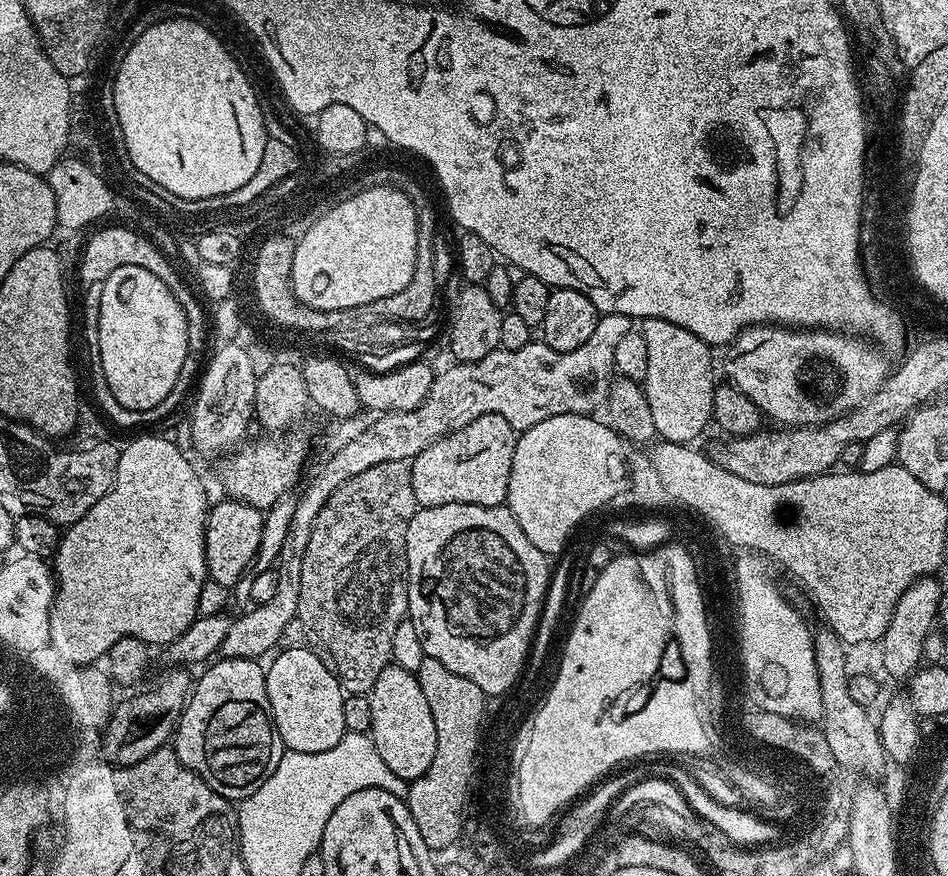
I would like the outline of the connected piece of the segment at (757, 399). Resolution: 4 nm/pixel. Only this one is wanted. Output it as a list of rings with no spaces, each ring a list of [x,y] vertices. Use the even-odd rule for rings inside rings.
[[[755,324],[752,328],[743,328],[735,340],[727,345],[726,352],[728,361],[724,364],[724,372],[728,375],[725,376],[727,383],[750,398],[769,421],[777,420],[777,425],[793,428],[830,423],[831,420],[853,411],[867,402],[890,375],[888,360],[884,357],[887,355],[883,351],[877,350],[867,339],[845,334],[840,330],[809,330],[779,324]]]

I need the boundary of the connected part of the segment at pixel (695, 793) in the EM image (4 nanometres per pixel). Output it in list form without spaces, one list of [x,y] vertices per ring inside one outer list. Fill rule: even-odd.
[[[654,762],[646,766],[633,765],[624,770],[624,779],[628,779],[628,788],[636,783],[641,783],[648,778],[660,778],[672,783],[681,793],[692,811],[703,820],[708,821],[714,828],[718,828],[720,832],[730,839],[737,846],[757,848],[767,844],[775,843],[780,834],[779,825],[773,821],[764,819],[761,815],[753,811],[746,811],[741,807],[726,807],[720,804],[718,800],[714,800],[704,788],[696,781],[692,773],[688,771],[685,765],[672,764],[670,762]]]

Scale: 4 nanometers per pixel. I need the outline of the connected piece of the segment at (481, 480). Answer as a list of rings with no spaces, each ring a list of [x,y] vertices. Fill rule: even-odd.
[[[482,414],[474,418],[474,422],[462,426],[462,430],[448,432],[426,446],[410,464],[417,505],[422,508],[447,504],[501,507],[508,498],[517,435],[506,418]]]

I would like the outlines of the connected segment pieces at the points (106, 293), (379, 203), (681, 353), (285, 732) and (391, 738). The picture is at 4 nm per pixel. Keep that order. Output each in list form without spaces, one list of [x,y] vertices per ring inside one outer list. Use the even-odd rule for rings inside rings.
[[[119,268],[110,273],[110,275],[102,281],[100,284],[100,313],[98,314],[98,326],[94,329],[96,344],[100,347],[98,363],[101,366],[103,374],[106,376],[106,383],[110,388],[110,392],[114,394],[118,402],[127,410],[151,410],[154,406],[158,406],[158,404],[166,398],[168,393],[170,393],[170,390],[174,388],[174,384],[178,381],[179,371],[187,357],[187,324],[187,314],[184,312],[183,306],[179,304],[178,298],[174,296],[171,289],[162,282],[159,276],[150,274],[150,270],[142,270],[141,268]]]
[[[367,192],[361,194],[360,200],[352,200],[350,206],[346,206],[339,210],[339,213],[333,217],[329,217],[328,221],[318,226],[314,233],[306,237],[304,248],[299,248],[292,263],[292,289],[298,299],[306,306],[310,306],[314,310],[322,310],[329,312],[330,310],[346,310],[347,308],[357,308],[363,304],[370,302],[378,302],[378,298],[390,298],[390,294],[398,294],[398,290],[402,290],[410,282],[410,278],[414,274],[414,266],[416,260],[414,257],[414,213],[412,209],[411,198],[404,198],[394,195],[393,192]]]
[[[662,318],[640,320],[638,332],[644,335],[644,380],[642,387],[646,400],[654,418],[654,430],[661,441],[691,445],[704,432],[707,424],[713,423],[712,407],[714,394],[718,385],[717,378],[712,377],[713,349],[698,334],[690,334],[690,330],[682,330],[682,326],[674,326],[674,322],[666,322]]]
[[[285,648],[271,657],[272,665],[269,663],[266,668],[266,694],[270,698],[272,721],[276,723],[276,735],[282,738],[285,749],[290,751],[330,750],[345,734],[342,710],[346,693],[340,687],[336,673],[326,663],[325,657],[315,656],[314,653],[312,648]]]
[[[391,663],[382,670],[382,674],[378,674],[378,682],[374,682],[367,697],[372,723],[370,735],[383,761],[407,782],[422,778],[430,762],[434,762],[438,734],[434,730],[434,714],[430,714],[426,694],[422,694],[422,686],[418,686],[416,673],[402,670],[397,664]]]

